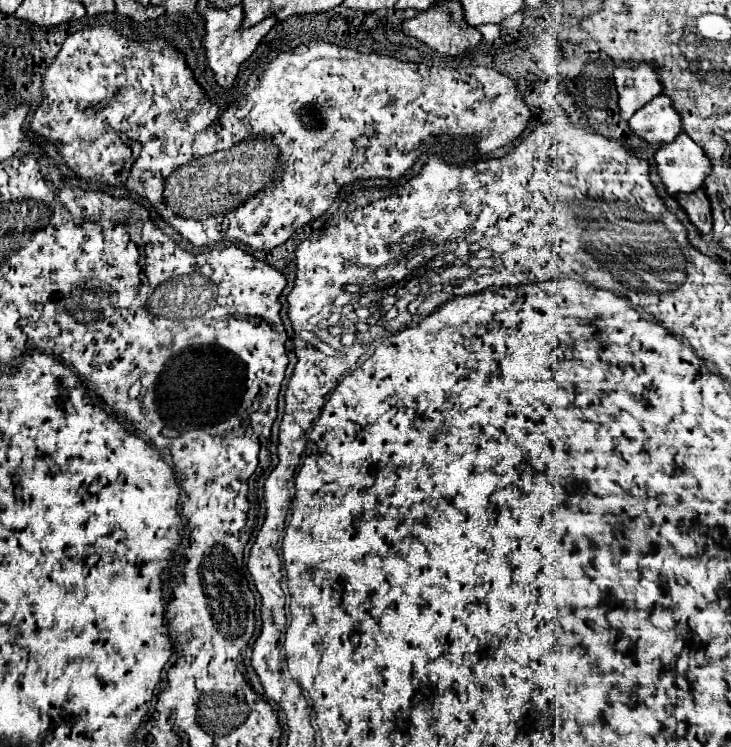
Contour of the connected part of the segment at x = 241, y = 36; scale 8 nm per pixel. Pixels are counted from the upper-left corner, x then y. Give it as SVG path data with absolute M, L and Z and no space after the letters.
M200 2L198 4L198 14L204 18L204 26L206 26L206 38L204 38L204 46L206 46L206 66L214 76L214 82L220 88L230 88L240 64L244 60L248 60L252 56L252 52L258 48L260 40L270 32L270 28L274 26L276 18L270 16L266 20L262 20L260 24L248 28L246 32L240 32L240 24L242 24L242 8L230 8L230 10L216 10L212 4L208 2Z

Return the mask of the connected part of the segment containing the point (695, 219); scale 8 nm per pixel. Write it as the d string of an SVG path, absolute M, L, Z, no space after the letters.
M698 188L696 192L690 194L678 194L676 200L680 208L686 212L688 220L698 228L700 236L708 236L712 232L712 212L704 190Z

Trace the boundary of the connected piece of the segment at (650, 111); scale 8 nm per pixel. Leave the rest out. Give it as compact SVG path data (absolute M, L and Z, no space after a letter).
M656 96L650 104L640 108L632 120L628 120L628 126L652 148L660 148L660 144L672 142L682 132L680 116L670 106L668 96Z

